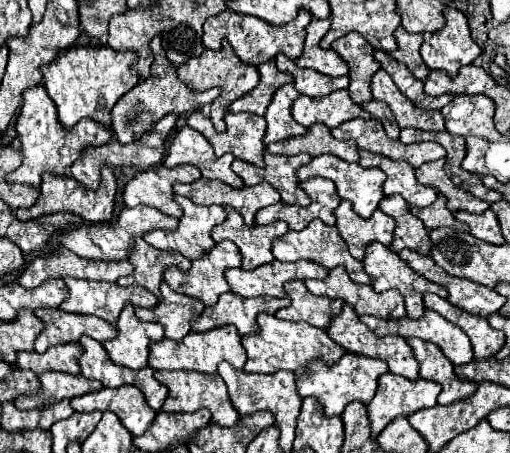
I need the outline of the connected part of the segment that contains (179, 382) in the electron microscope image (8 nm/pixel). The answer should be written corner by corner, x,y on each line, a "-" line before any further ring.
155,370
157,374
157,382
161,382
163,386
169,388
169,394
167,394
167,400
163,404
161,410
165,410
167,414
193,414
197,410
203,410
207,408
211,412
211,422
217,424
217,426
223,426
223,428
229,428
229,426
235,426
239,422
239,414
237,410
233,408
233,404
229,402
229,396
227,396
227,386
225,382
219,378
219,374
213,374
213,376
207,376
207,374
197,374
197,372
183,372
183,370
175,370
175,372
169,372
169,370

